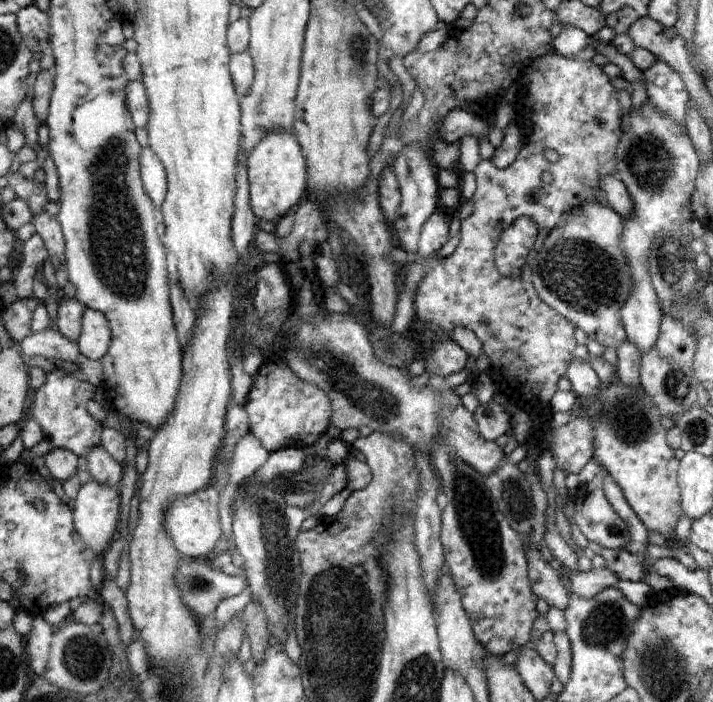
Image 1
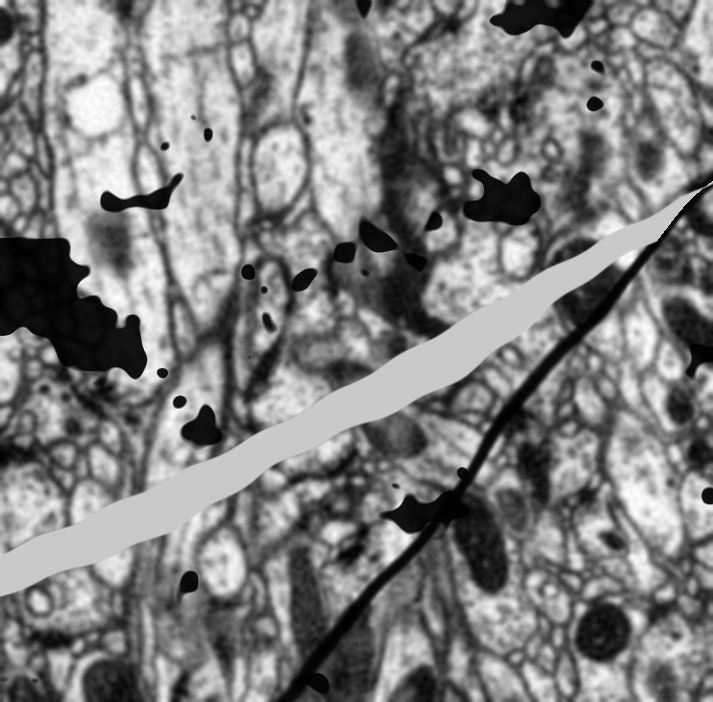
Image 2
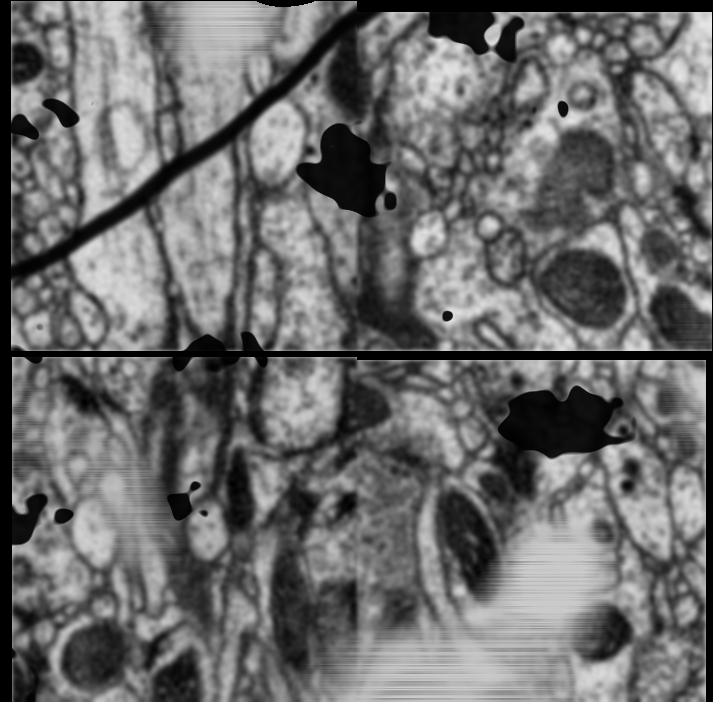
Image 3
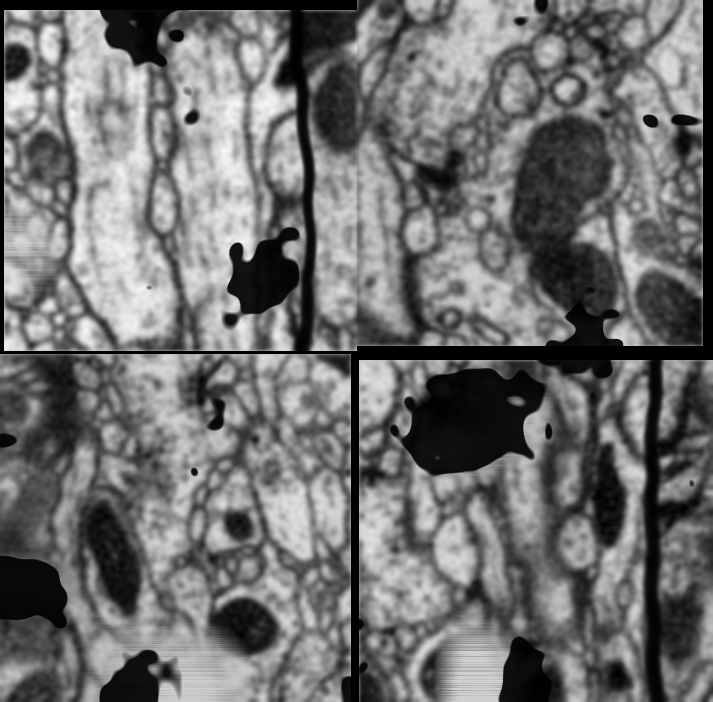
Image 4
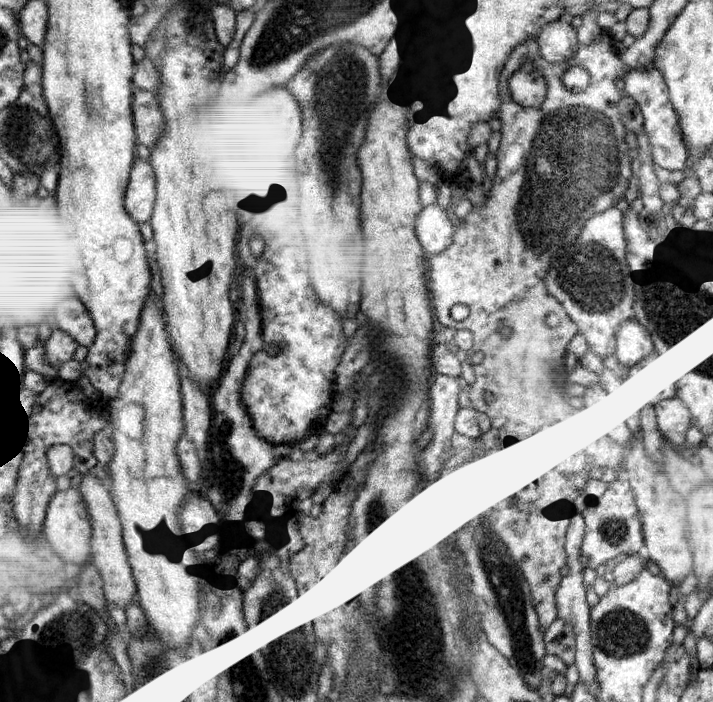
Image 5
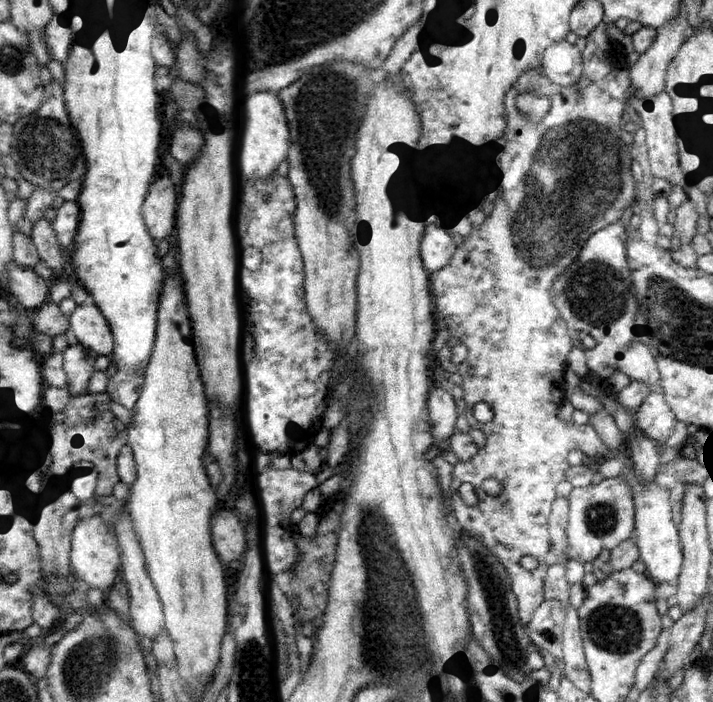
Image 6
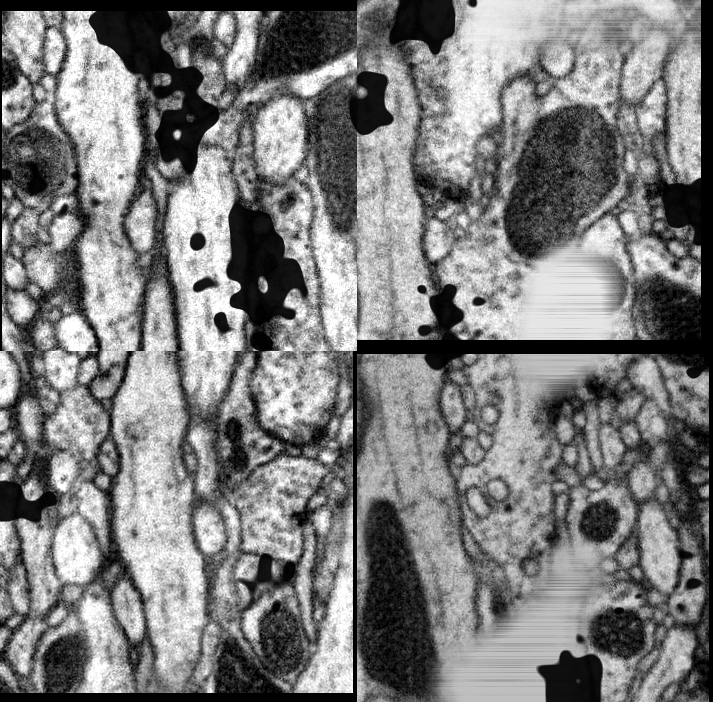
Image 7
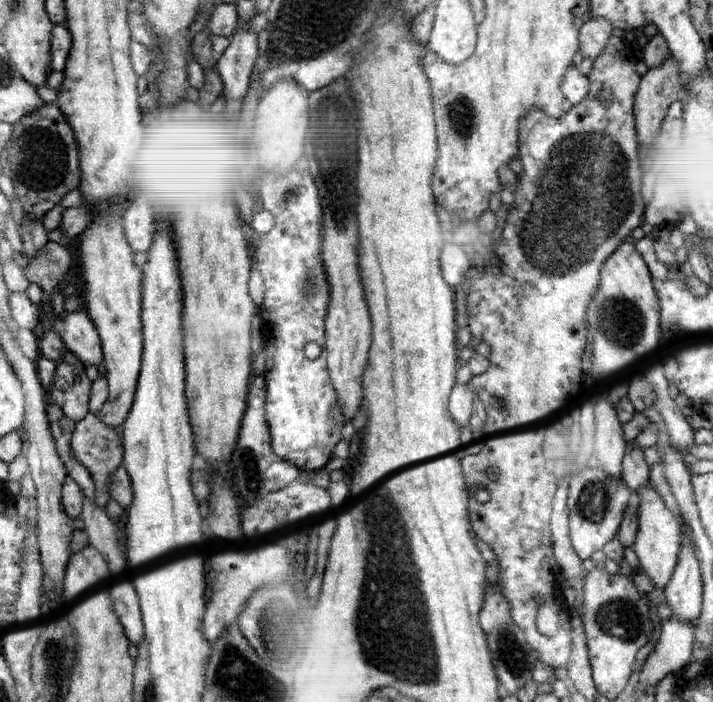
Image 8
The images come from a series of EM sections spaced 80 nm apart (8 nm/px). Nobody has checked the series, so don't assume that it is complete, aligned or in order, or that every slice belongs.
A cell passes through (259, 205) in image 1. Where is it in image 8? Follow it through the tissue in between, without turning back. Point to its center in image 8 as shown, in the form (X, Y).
(282, 117)

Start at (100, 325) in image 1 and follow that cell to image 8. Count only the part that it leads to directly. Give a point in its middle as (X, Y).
(77, 331)

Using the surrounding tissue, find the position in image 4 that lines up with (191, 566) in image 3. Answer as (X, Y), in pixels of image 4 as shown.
(558, 576)

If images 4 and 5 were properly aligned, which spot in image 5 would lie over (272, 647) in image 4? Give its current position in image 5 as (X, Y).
(644, 651)

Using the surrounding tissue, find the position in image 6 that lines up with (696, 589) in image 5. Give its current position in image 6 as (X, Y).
(687, 582)

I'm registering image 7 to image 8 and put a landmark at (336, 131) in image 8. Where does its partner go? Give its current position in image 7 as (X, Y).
(334, 136)

